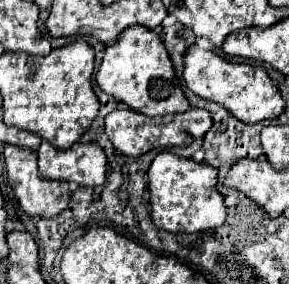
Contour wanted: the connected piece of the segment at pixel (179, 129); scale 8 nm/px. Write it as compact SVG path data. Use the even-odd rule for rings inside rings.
M190 107L184 113L166 115L166 117L144 117L142 113L136 113L132 109L116 109L110 115L106 115L106 135L112 141L112 145L124 153L124 155L144 155L154 147L176 147L176 145L190 145L194 137L202 137L212 127L210 113L206 109Z

